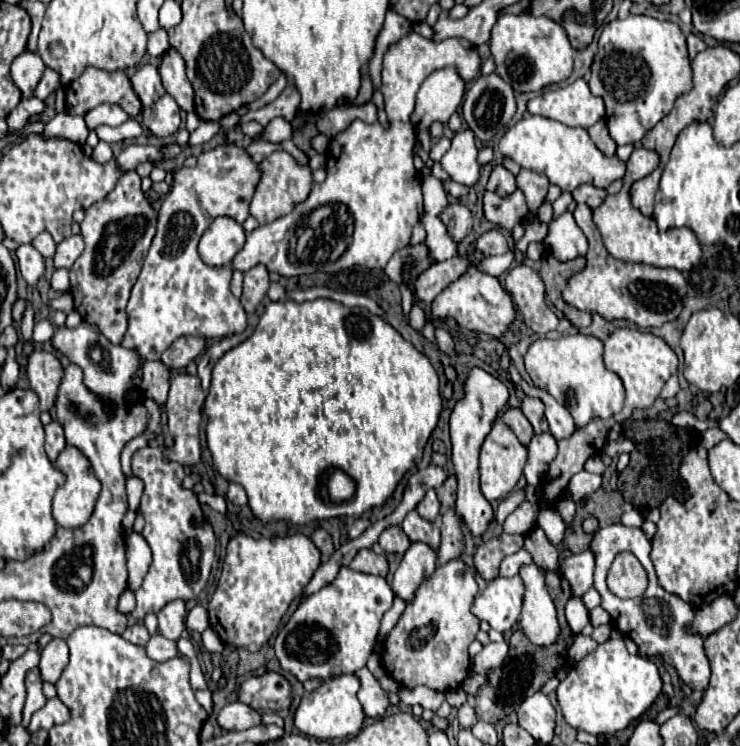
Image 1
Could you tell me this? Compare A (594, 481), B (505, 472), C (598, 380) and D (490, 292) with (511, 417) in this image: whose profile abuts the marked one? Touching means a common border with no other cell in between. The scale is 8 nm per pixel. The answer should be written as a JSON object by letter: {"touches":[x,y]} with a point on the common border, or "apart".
{"A":"apart","B":{"touches":[513,432]},"C":"apart","D":"apart"}

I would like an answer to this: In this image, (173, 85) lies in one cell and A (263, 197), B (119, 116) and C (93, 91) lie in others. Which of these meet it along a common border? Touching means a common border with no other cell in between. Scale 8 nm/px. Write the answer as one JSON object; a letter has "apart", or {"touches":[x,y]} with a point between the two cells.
{"A":"apart","B":"apart","C":"apart"}

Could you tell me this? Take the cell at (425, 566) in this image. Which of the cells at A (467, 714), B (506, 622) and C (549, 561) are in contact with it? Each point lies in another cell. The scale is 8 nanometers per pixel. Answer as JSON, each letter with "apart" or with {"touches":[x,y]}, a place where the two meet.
{"A":"apart","B":"apart","C":"apart"}

